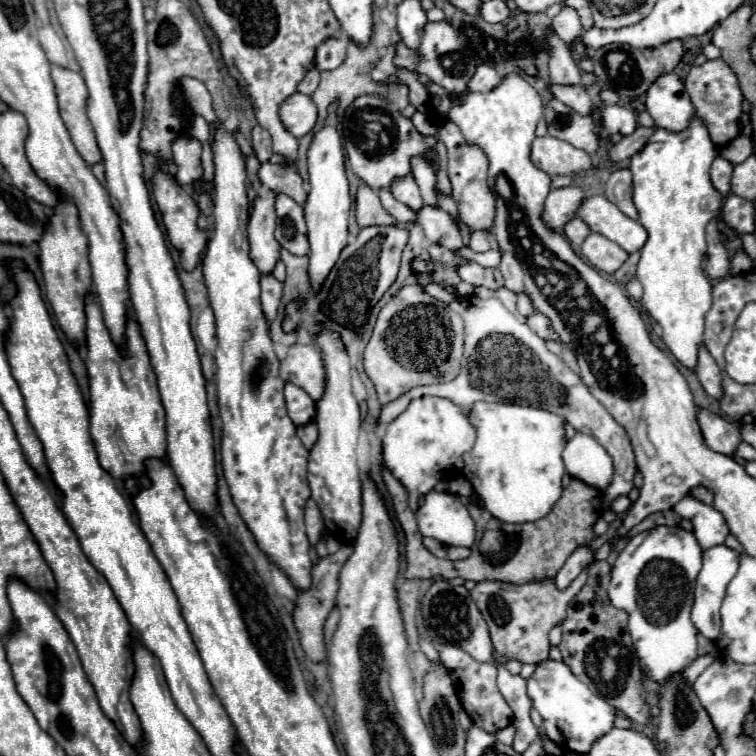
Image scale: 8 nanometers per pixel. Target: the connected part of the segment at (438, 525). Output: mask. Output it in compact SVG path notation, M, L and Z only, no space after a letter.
M428 492L424 504L416 510L416 520L422 536L436 538L444 546L470 548L474 544L474 520L456 494Z

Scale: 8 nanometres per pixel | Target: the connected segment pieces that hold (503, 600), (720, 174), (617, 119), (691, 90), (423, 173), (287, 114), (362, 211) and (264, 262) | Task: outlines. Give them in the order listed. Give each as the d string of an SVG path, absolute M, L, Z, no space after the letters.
M584 568L580 576L566 590L558 590L554 586L554 580L544 580L542 584L522 584L522 586L506 584L506 582L478 582L470 590L470 596L490 628L494 650L500 656L514 658L522 664L524 662L538 664L548 658L548 650L550 650L548 632L564 620L568 602L572 600L572 596L576 596L576 592L580 592L580 588L586 584L586 578L588 578L588 570Z
M718 156L718 158L712 162L710 180L712 180L712 186L714 186L722 196L728 196L728 194L730 194L732 170L734 170L734 166L732 166L728 160L724 160L722 156Z
M600 104L598 112L600 112L602 126L608 132L620 132L622 136L626 136L626 134L632 134L634 128L636 128L636 116L630 108Z
M722 58L706 60L702 66L692 66L686 80L684 80L686 92L694 104L696 116L702 120L702 124L708 128L710 140L714 146L724 148L740 134L740 116L742 116L742 90L736 80L736 74L728 64L724 64Z
M412 156L412 174L414 174L414 180L416 180L418 186L420 186L420 192L422 192L424 204L438 206L436 196L434 196L436 172L432 170L432 166L430 166L426 160L422 160L420 156Z
M296 92L280 106L280 118L288 132L292 132L296 138L302 138L316 126L316 104L312 104L308 94Z
M366 184L358 186L358 194L356 194L356 220L360 224L360 228L366 226L388 226L388 224L396 224L396 220L392 220L392 216L388 216L388 212L384 212L378 194L368 188Z
M270 192L266 198L254 200L254 210L250 214L250 224L248 224L250 258L262 276L270 274L280 258L280 244L274 238L276 230L274 196L276 192Z

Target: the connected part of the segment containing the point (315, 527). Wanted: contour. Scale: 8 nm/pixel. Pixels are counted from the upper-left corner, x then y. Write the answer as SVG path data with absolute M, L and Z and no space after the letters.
M310 498L306 502L306 534L308 534L308 540L312 544L318 542L320 534L322 534L322 528L324 528L324 520L322 520L322 514L316 506L316 502Z

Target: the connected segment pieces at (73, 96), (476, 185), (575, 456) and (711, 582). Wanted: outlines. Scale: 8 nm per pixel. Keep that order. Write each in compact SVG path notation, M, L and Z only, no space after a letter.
M52 64L52 80L56 86L60 116L72 136L72 142L78 154L86 160L86 164L100 162L100 148L96 144L94 128L86 116L86 84L80 72L62 68Z
M450 120L442 122L438 130L446 150L448 150L448 178L452 184L452 198L458 204L458 218L472 230L488 230L494 222L494 194L486 182L488 178L488 158L478 144L468 144L456 124Z
M578 432L572 440L568 440L562 458L566 472L586 484L592 484L592 488L600 488L600 492L604 492L604 488L612 484L612 458L600 444L596 444L596 440L592 440L592 436Z
M718 544L712 546L704 552L704 560L702 560L702 570L698 574L696 580L696 590L694 590L694 604L692 604L692 622L694 626L710 640L716 640L720 634L720 604L726 592L728 582L734 578L736 570L738 570L738 562L740 562L740 554L732 548L728 548L726 544Z

